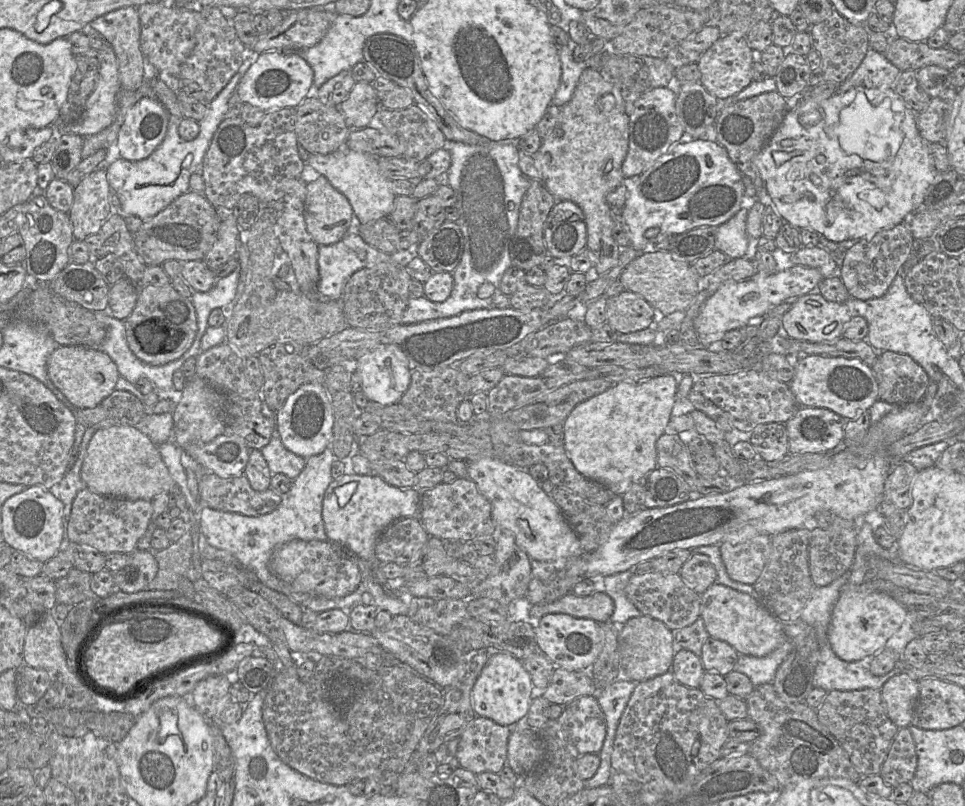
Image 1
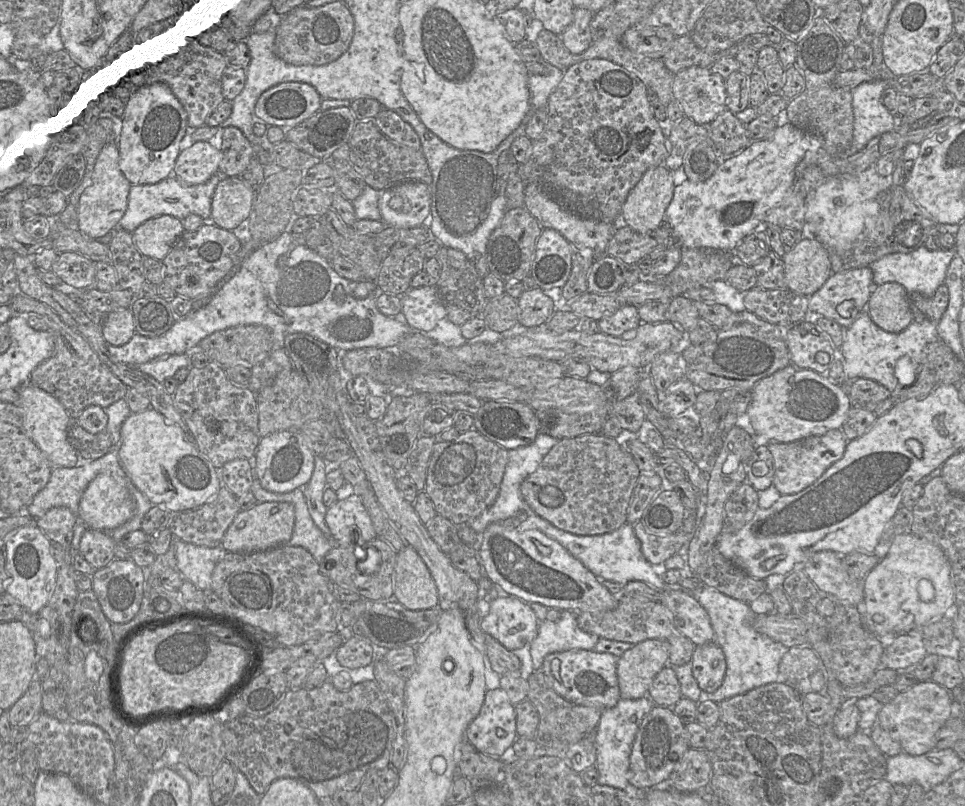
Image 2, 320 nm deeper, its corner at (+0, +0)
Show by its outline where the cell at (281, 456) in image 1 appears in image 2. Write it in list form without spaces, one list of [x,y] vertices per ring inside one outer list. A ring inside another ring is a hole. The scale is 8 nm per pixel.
[[[256,477],[251,492],[258,503],[289,502],[294,506],[294,527],[288,544],[305,548],[317,562],[320,562],[333,547],[333,542],[313,522],[304,499],[303,487],[283,493],[271,492],[264,489]]]

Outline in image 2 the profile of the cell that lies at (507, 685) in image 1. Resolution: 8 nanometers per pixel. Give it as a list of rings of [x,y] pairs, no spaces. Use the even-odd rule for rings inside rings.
[[[502,688],[487,690],[479,714],[466,730],[465,740],[477,751],[500,759],[516,738],[515,705]]]

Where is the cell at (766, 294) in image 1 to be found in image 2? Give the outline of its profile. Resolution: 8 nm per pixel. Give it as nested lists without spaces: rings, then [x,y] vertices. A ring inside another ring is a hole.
[[[869,266],[832,273],[824,285],[808,297],[809,309],[819,316],[835,320],[843,328],[848,328],[863,311],[867,311],[869,299],[876,286]]]

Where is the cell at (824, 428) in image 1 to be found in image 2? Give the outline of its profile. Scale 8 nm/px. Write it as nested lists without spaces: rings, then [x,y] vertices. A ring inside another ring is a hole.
[[[833,429],[823,435],[809,436],[789,443],[769,443],[775,474],[773,485],[781,495],[797,494],[812,485],[836,461],[840,460],[848,445],[842,429]]]

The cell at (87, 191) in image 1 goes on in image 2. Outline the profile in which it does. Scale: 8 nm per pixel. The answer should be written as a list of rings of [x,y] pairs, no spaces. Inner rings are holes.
[[[109,138],[96,158],[89,184],[80,195],[77,205],[78,229],[91,239],[112,233],[127,209],[131,185],[119,166],[117,140]]]

